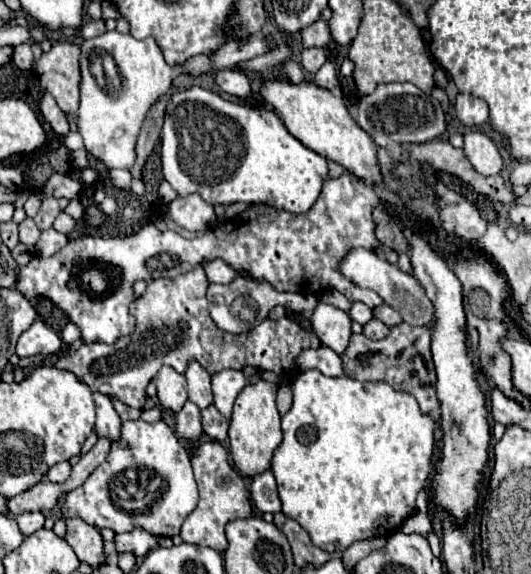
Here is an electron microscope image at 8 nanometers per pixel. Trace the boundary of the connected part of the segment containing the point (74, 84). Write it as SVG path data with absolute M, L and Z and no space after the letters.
M56 42L48 54L42 54L38 60L38 78L42 88L46 88L54 100L58 102L58 108L66 112L66 116L78 118L78 96L80 96L80 48L70 42Z

